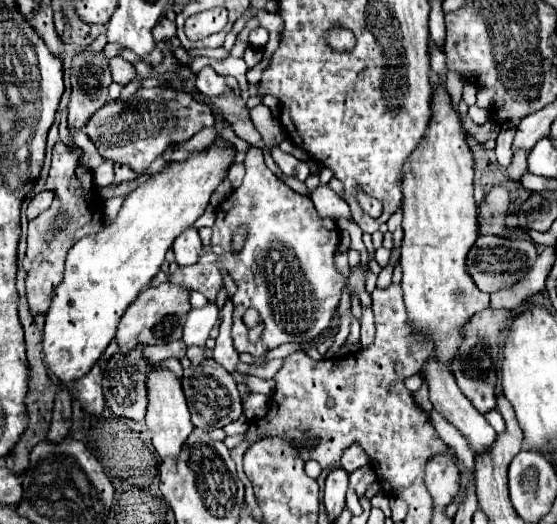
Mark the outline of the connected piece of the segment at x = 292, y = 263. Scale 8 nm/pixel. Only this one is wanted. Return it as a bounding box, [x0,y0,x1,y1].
[212,149,344,357]

